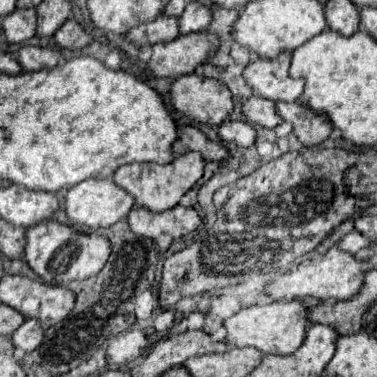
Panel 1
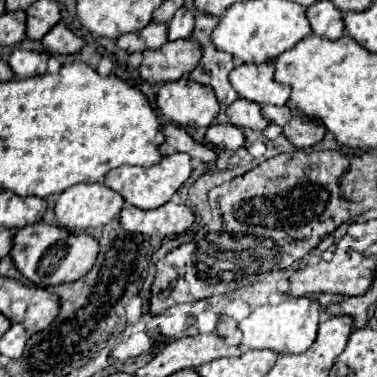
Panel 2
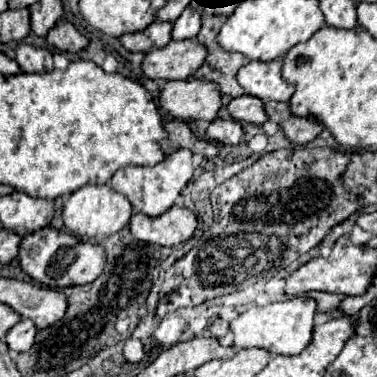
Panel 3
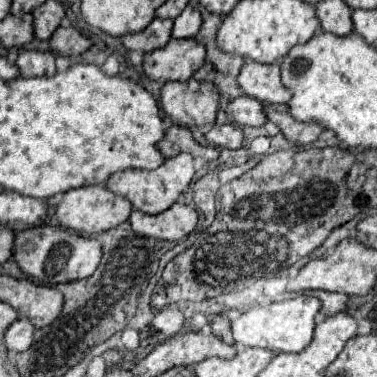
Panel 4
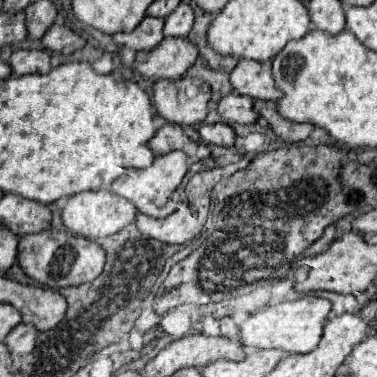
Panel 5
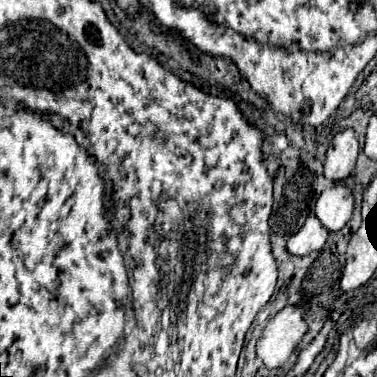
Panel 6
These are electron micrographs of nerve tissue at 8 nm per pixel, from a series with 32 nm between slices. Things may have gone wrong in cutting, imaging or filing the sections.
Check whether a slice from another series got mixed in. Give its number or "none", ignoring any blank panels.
6

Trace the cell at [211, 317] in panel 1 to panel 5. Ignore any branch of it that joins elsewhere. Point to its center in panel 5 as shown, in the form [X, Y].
[229, 329]

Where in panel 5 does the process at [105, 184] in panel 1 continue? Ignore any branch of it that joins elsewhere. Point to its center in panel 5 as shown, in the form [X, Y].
[94, 215]

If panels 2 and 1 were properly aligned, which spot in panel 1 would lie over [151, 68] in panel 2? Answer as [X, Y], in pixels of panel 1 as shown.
[159, 64]

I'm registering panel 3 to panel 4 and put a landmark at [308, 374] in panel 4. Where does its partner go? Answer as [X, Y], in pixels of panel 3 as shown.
[309, 374]

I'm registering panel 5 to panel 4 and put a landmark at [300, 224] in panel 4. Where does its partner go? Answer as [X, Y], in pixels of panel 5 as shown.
[294, 221]

